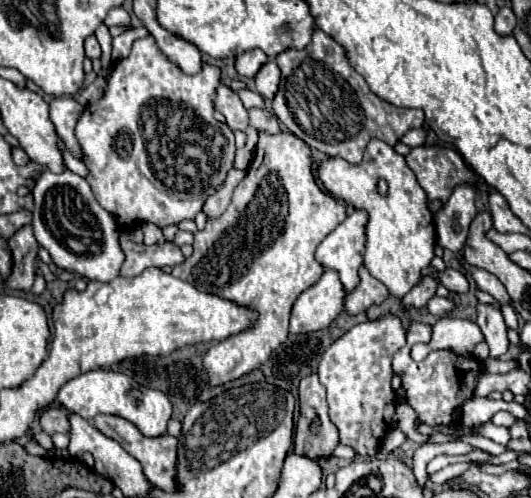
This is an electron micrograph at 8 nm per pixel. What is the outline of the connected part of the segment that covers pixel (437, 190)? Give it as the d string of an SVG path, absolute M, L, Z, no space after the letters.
M418 146L406 156L408 166L414 170L428 200L446 202L458 184L474 184L474 174L466 168L462 156L450 148Z

